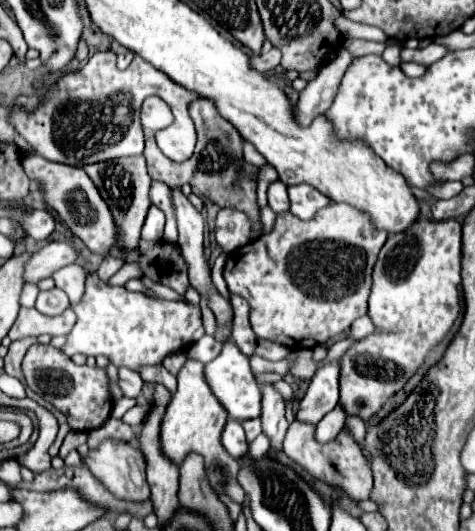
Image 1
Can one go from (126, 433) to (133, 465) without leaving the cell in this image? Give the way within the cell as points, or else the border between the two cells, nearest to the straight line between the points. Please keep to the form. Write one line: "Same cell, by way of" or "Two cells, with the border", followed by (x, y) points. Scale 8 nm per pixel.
Two cells, with the border (89, 450), (98, 449), (99, 445), (102, 442), (105, 442), (106, 440), (134, 444)

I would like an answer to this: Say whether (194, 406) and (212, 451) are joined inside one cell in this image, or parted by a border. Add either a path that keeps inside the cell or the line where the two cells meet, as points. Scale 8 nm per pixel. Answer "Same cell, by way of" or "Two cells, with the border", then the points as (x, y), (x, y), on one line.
Same cell, by way of (199, 431)

